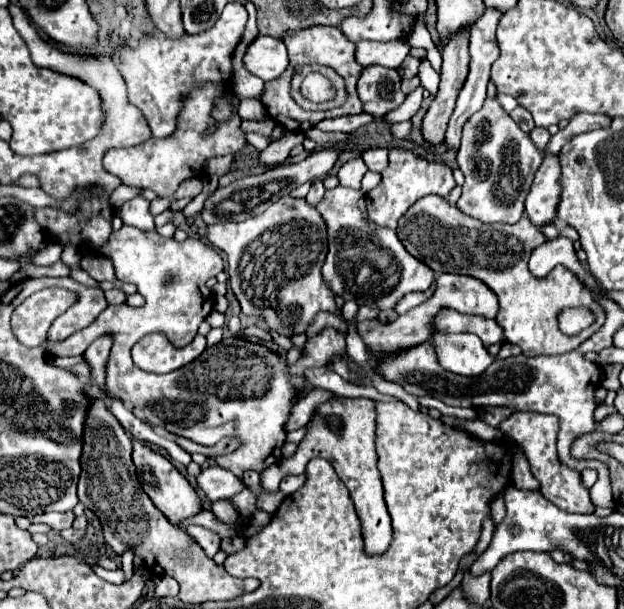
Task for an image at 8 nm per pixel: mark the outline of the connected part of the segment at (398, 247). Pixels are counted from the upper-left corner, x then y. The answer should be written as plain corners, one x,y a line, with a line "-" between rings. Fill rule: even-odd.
341,185
326,190
319,213
327,225
329,253
323,265
323,279
329,289
343,299
355,299
359,305
379,309
379,321
389,323
397,317
397,303
411,291
427,291
435,279
435,273
421,261
411,257
395,231
379,225
369,225
365,211
365,195

